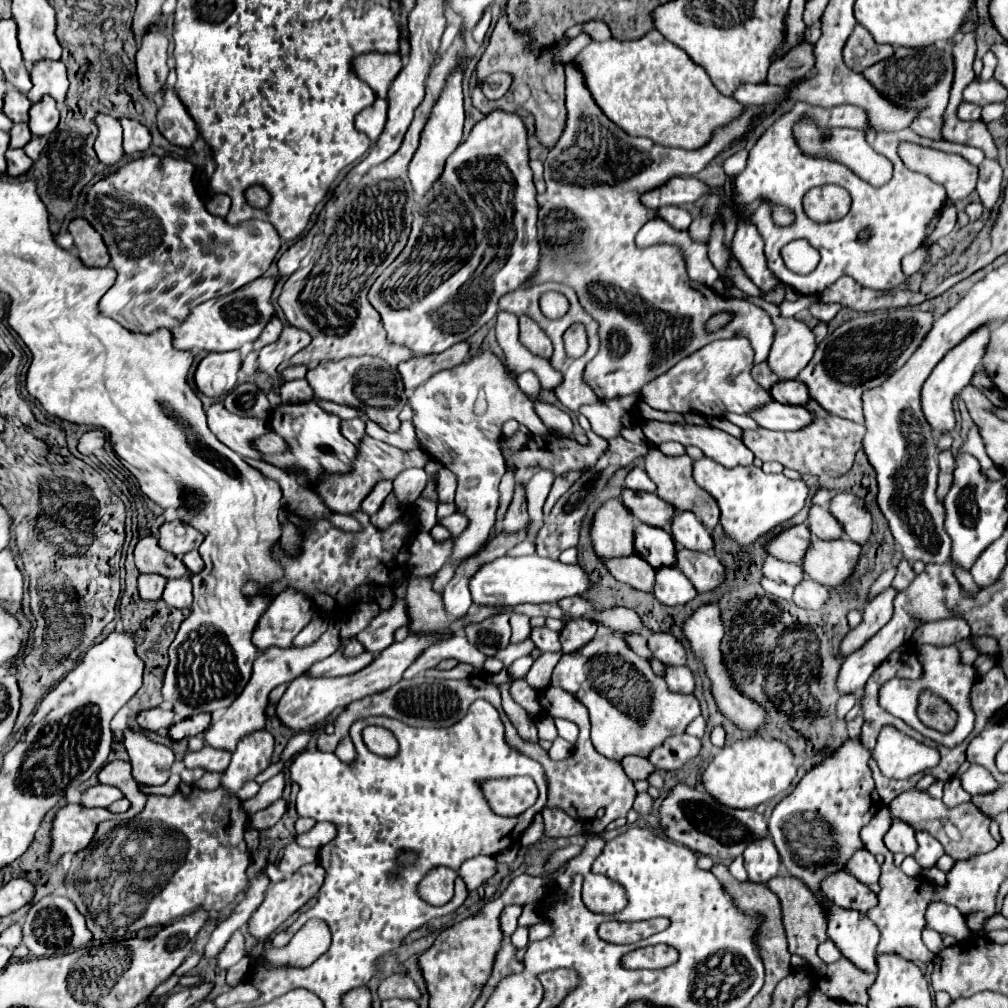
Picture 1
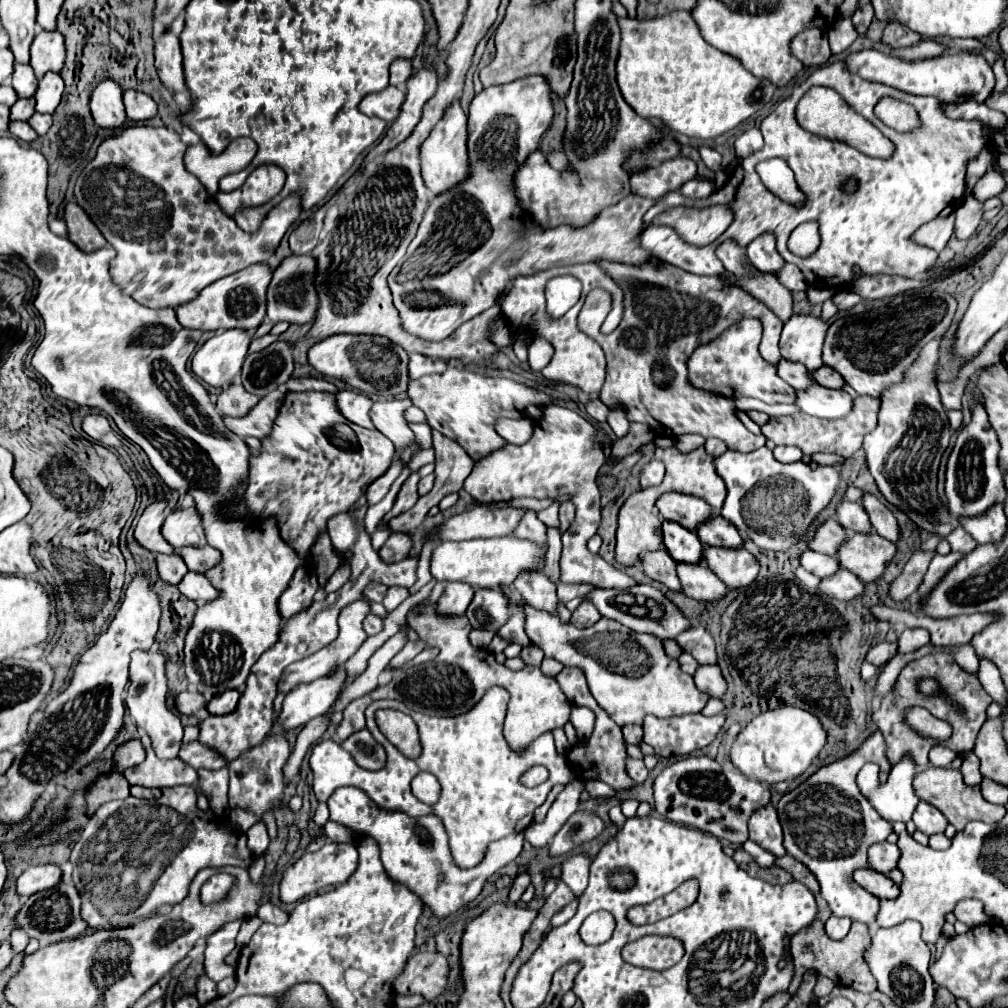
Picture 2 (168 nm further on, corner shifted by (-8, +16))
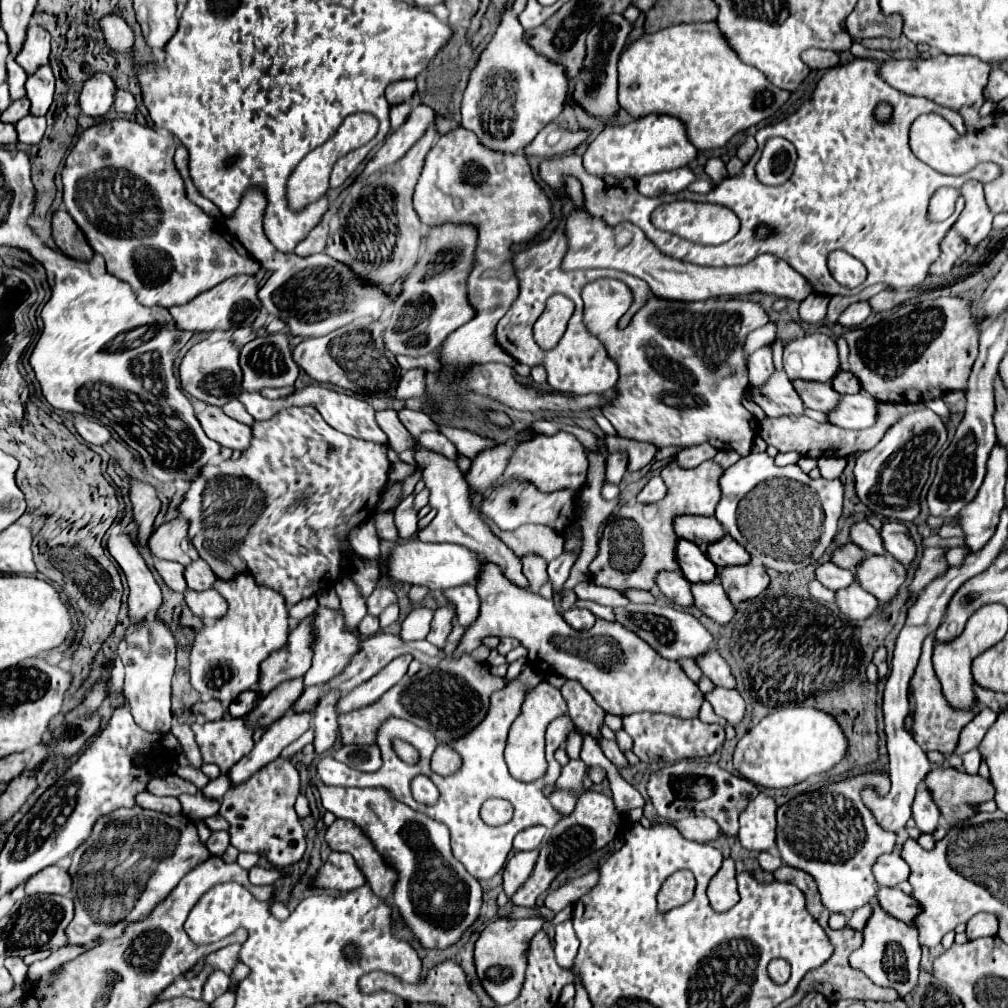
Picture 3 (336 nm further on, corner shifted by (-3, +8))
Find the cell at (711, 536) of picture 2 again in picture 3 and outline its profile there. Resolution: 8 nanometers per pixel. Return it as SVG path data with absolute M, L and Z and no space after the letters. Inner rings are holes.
M725 536L719 542L713 542L707 548L707 556L719 566L739 566L739 564L749 564L751 556L747 554L747 550L743 550L731 536Z

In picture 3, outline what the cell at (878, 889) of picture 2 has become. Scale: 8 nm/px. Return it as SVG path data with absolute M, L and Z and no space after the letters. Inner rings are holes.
M879 888L877 900L881 908L887 910L891 916L913 926L911 920L915 918L915 912L919 912L919 902L913 896L903 894L899 888Z

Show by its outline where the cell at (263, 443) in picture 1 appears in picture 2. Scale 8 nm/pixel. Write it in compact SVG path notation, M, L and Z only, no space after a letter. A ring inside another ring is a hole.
M274 390L268 396L264 396L244 418L224 416L224 424L236 436L254 436L254 438L262 440L272 430L272 424L276 420L276 412L280 410L282 398L284 398L284 394L280 390Z

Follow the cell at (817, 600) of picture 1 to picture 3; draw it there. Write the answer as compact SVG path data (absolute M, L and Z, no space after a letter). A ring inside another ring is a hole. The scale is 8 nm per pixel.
M855 582L849 588L837 592L837 606L851 620L867 620L877 614L879 600L873 594L865 592L859 582Z

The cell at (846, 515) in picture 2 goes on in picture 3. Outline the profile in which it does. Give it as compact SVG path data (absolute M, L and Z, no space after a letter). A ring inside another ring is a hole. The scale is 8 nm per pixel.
M865 520L851 528L851 540L867 554L885 554L885 546L879 532Z

